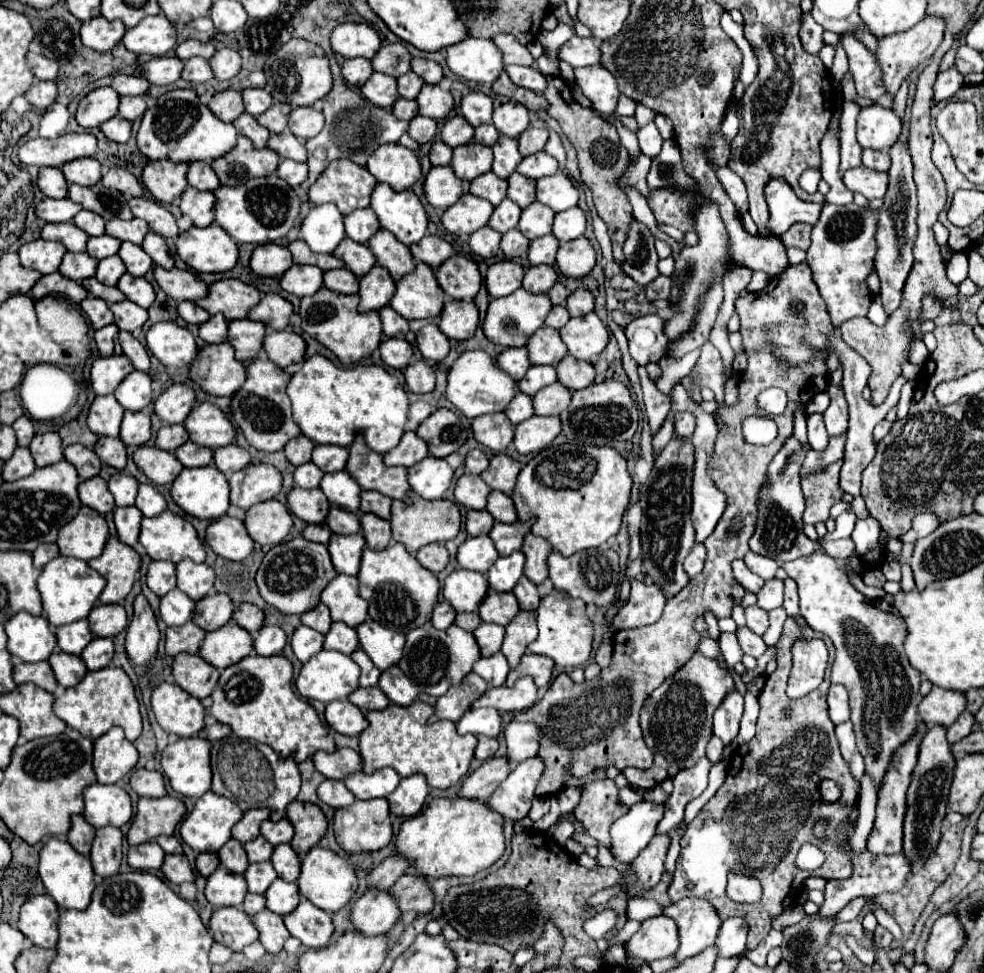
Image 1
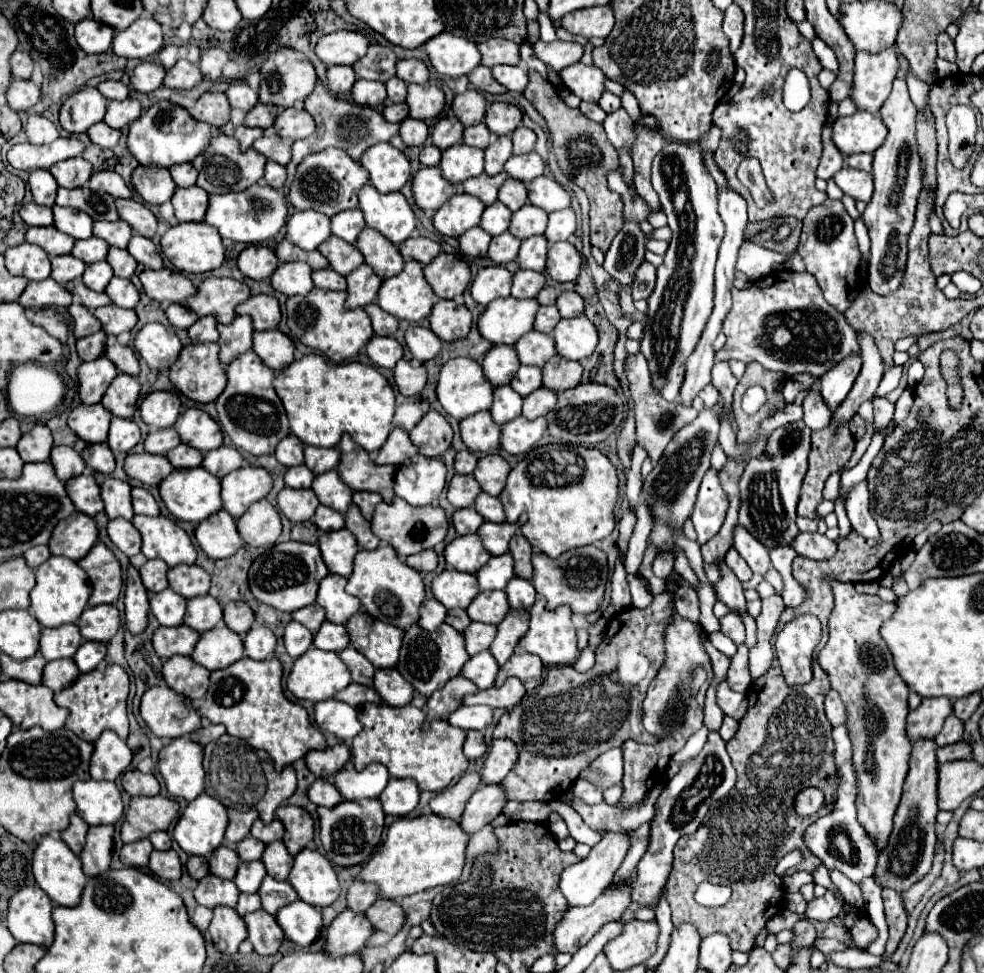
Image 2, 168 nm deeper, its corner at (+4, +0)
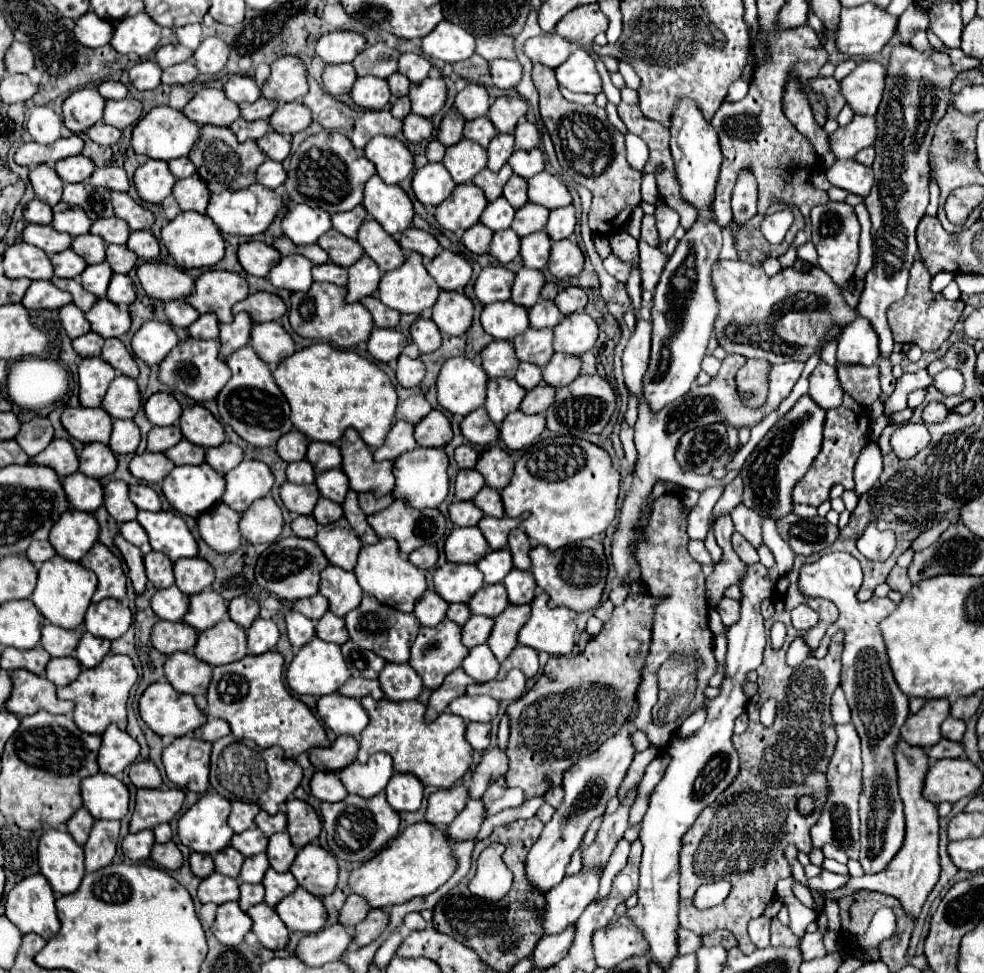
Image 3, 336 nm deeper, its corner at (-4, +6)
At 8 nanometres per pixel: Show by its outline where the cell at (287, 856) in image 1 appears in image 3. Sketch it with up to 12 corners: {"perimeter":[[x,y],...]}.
{"perimeter":[[287,832],[269,838],[267,856],[273,870],[289,872],[297,848]]}

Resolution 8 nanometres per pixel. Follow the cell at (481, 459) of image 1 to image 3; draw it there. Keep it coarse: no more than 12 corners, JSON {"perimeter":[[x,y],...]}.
{"perimeter":[[459,446],[455,460],[459,468],[475,468],[479,454],[473,446]]}

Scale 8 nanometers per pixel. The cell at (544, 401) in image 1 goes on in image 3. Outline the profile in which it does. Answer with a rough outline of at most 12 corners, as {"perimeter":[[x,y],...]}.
{"perimeter":[[539,384],[529,390],[521,410],[545,412],[555,400],[555,388]]}

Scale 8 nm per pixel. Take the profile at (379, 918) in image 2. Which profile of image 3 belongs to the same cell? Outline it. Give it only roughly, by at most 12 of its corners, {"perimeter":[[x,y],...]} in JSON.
{"perimeter":[[371,908],[355,926],[355,946],[365,946],[385,932],[389,912]]}

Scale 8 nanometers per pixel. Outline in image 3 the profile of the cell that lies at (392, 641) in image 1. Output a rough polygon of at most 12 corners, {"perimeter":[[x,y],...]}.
{"perimeter":[[373,596],[345,616],[355,644],[407,662],[421,626]]}

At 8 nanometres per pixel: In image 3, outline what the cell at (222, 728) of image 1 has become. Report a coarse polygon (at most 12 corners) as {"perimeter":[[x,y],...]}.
{"perimeter":[[209,720],[199,728],[201,740],[215,742],[231,728],[225,720]]}

